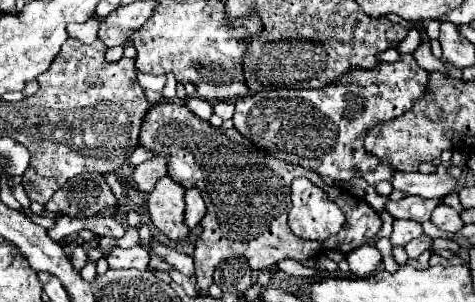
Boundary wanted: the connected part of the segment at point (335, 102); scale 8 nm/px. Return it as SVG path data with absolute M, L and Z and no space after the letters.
M401 54L395 64L377 64L369 70L351 68L341 80L319 90L277 88L243 96L235 102L233 124L257 148L279 160L301 164L333 180L359 176L373 186L381 180L391 182L397 170L365 152L365 132L413 108L427 90L427 82L429 72L415 62L413 54Z

